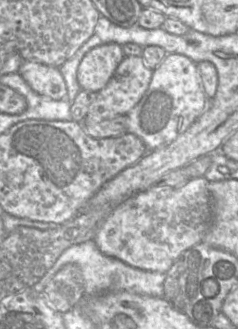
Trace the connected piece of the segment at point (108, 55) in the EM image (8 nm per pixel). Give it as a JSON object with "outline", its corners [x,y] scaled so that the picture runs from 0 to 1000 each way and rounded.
{"outline":[[[487,131],[416,137],[357,164],[324,213],[340,271],[412,280],[445,261],[521,179],[513,140]]]}

